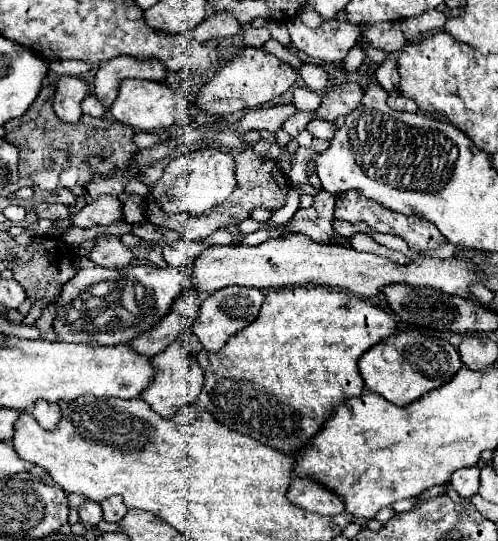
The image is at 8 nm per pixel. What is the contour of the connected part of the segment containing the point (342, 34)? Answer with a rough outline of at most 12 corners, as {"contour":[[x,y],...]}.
{"contour":[[336,18],[286,22],[292,44],[320,62],[344,60],[360,26]]}

